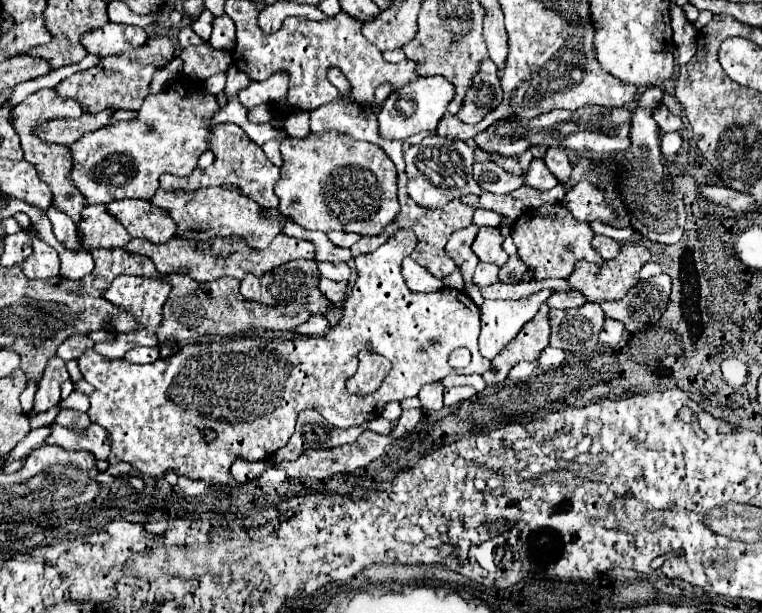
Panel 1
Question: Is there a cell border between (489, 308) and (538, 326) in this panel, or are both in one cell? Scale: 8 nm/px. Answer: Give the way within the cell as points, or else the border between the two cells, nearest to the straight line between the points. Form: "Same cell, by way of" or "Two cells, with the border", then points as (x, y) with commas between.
Two cells, with the border (491, 361), (518, 335), (524, 324), (527, 324), (534, 318), (540, 306), (546, 303)

